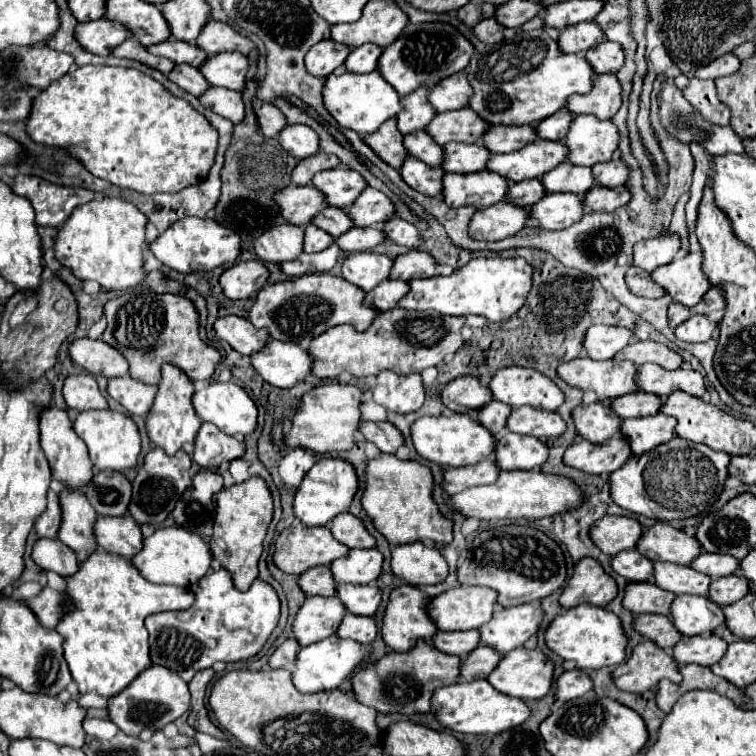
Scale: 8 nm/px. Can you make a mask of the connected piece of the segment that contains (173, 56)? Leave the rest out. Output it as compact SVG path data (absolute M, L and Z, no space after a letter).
M166 39L166 43L148 45L146 51L152 53L152 55L166 57L166 59L174 61L176 65L188 63L188 65L198 67L198 63L202 63L202 59L206 59L206 53L202 49L198 49L196 45L190 45L190 43L176 41L176 39Z

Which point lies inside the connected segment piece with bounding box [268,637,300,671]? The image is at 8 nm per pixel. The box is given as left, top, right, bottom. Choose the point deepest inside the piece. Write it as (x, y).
(283, 657)

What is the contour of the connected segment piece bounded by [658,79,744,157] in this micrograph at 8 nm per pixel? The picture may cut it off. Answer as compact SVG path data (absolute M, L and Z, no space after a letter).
M666 79L666 81L662 83L662 89L660 89L660 93L658 93L658 105L660 105L660 123L662 123L662 127L668 131L668 135L680 139L682 143L692 143L692 141L702 143L704 149L706 149L706 153L708 153L710 157L714 157L714 155L724 155L726 151L744 153L742 141L738 139L738 135L734 135L732 127L714 125L714 123L706 121L706 119L700 115L700 111L696 111L696 109L690 109L690 111L686 113L686 99L684 99L682 91L674 85L672 79Z

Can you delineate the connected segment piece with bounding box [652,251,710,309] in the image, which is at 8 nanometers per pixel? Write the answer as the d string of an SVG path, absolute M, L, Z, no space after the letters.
M686 253L684 257L678 257L668 265L658 267L652 273L652 279L672 297L672 301L690 309L710 289L710 283L706 283L706 275L702 275L700 267L702 253Z

